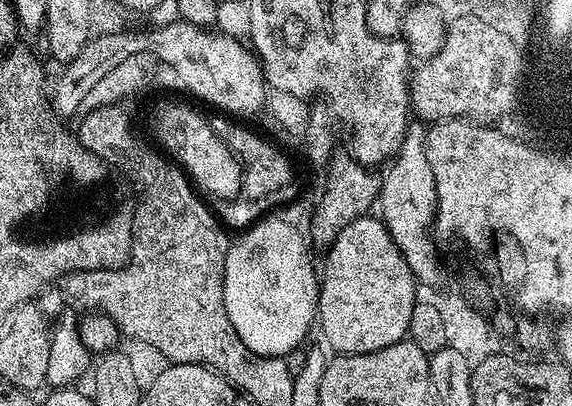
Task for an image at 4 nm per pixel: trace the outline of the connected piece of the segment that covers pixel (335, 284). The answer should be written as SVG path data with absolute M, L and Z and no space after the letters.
M367 214L348 222L332 241L325 256L326 265L320 268L316 324L318 328L322 327L322 336L335 348L333 351L343 356L368 354L407 339L412 306L420 299L420 285L381 219Z

